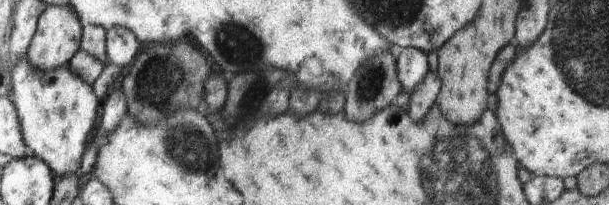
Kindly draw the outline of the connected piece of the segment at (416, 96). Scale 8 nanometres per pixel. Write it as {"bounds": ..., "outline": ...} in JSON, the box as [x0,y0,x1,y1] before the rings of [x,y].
{"bounds":[409,72,441,122],"outline":[[[436,72],[425,75],[420,85],[414,89],[409,98],[409,118],[417,122],[425,118],[435,103],[441,88],[441,80]]]}

